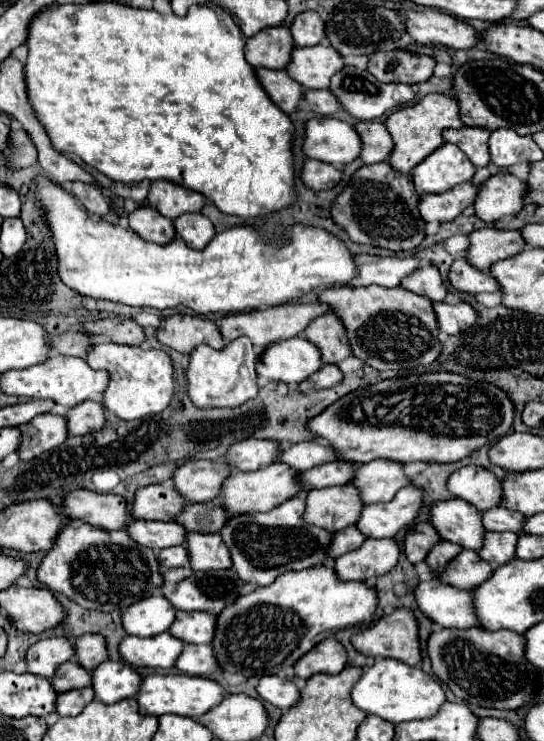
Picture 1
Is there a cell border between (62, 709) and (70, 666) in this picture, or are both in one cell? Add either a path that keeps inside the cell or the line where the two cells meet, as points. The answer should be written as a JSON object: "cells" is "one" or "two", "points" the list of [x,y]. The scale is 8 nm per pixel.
{"cells":"two","points":[[58,693],[66,693],[67,691],[72,691],[75,689],[84,689],[85,687],[92,686]]}

